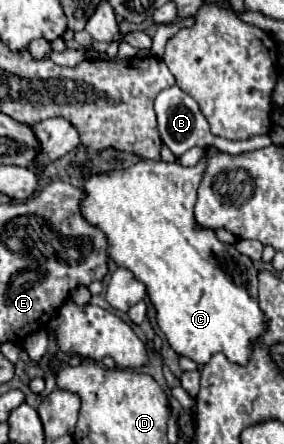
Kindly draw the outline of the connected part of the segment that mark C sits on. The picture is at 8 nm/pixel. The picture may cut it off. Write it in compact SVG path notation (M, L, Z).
M202 157L194 167L184 167L178 163L166 163L166 161L140 161L128 169L116 169L112 173L106 175L86 175L86 183L84 183L84 191L86 191L86 199L82 201L82 215L88 223L100 227L106 237L108 237L108 255L116 261L118 267L126 267L130 269L136 279L140 279L146 285L148 297L156 307L156 319L160 329L164 331L170 347L182 355L188 357L192 361L196 361L198 365L208 363L208 359L216 353L224 353L228 361L244 365L248 363L248 355L252 355L252 343L256 343L256 339L260 339L260 335L264 335L264 331L268 331L268 321L264 319L264 313L258 307L258 271L252 263L250 257L238 253L232 245L226 245L222 241L218 241L216 233L212 229L202 229L202 231L194 231L194 203L196 203L196 189L200 185L200 179L204 175L204 167L206 167L206 157Z

